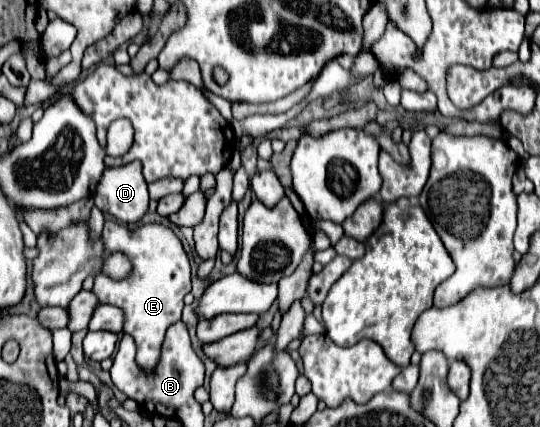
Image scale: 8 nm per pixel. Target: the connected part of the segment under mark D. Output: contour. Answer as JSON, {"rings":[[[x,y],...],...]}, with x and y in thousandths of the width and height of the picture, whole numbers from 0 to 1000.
{"rings":[[[259,377],[196,396],[174,452],[178,485],[226,522],[256,522],[274,494],[274,471],[278,461]]]}

